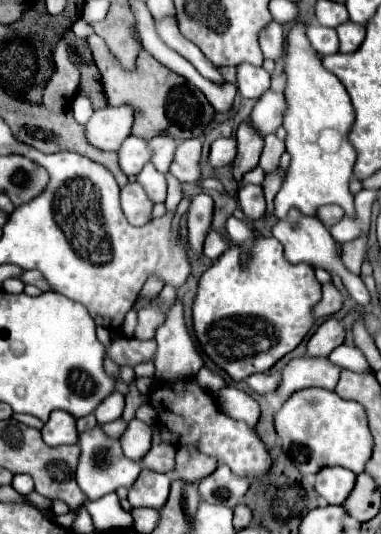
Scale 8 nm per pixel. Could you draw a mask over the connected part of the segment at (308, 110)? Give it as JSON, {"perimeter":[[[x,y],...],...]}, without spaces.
{"perimeter":[[[295,23],[287,35],[285,73],[285,97],[289,107],[283,127],[287,129],[285,145],[291,155],[291,163],[283,177],[283,185],[275,195],[275,217],[285,219],[293,207],[299,209],[301,215],[317,215],[321,205],[329,204],[339,205],[346,215],[352,217],[355,212],[349,181],[353,177],[357,151],[349,143],[347,135],[355,121],[355,111],[343,83],[327,71],[315,55],[303,23]]]}

